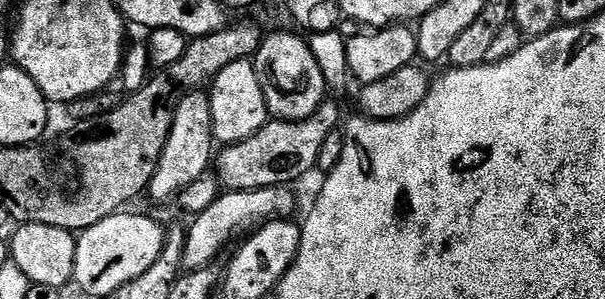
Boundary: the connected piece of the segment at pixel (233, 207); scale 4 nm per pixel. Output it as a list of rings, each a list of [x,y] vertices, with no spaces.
[[[289,186],[269,187],[268,189],[256,189],[255,191],[228,191],[223,190],[204,209],[204,213],[193,216],[192,222],[186,227],[186,254],[184,267],[186,271],[199,271],[211,266],[214,258],[230,243],[233,235],[241,236],[251,229],[271,220],[293,216],[294,195]]]

